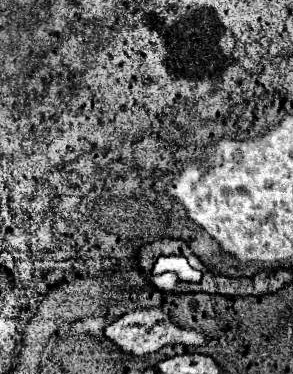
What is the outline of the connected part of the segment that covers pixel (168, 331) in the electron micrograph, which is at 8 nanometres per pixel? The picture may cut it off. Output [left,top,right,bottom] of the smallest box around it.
[104,308,206,358]

